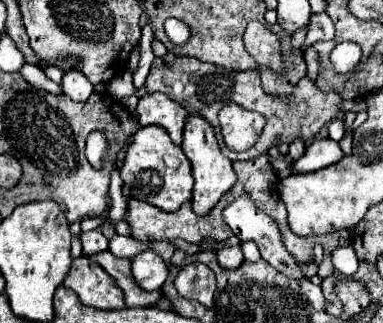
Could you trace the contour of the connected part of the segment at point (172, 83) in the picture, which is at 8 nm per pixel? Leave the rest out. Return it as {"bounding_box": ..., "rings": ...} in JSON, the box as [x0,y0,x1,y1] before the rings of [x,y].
{"bounding_box":[146,53,342,161],"rings":[[[168,53],[164,59],[154,59],[150,75],[146,79],[146,89],[148,93],[166,93],[170,99],[174,99],[176,103],[186,103],[190,105],[188,111],[198,111],[206,121],[210,121],[216,129],[216,135],[222,137],[220,131],[220,121],[218,121],[218,111],[226,105],[226,103],[238,103],[248,111],[256,111],[260,115],[264,115],[266,125],[258,137],[258,141],[254,143],[254,147],[250,147],[244,153],[234,153],[230,151],[224,143],[222,143],[222,151],[226,151],[224,155],[232,161],[236,159],[252,159],[256,155],[262,155],[270,149],[270,145],[274,143],[274,139],[280,139],[282,143],[292,143],[296,139],[302,139],[304,143],[310,143],[318,131],[334,121],[338,115],[342,115],[342,95],[336,91],[322,91],[316,81],[312,81],[310,77],[304,77],[294,93],[292,99],[280,99],[280,97],[270,97],[264,93],[262,85],[260,85],[259,69],[248,69],[244,73],[232,73],[228,69],[220,69],[218,65],[208,65],[202,63],[194,57],[180,57],[174,53]]]}

